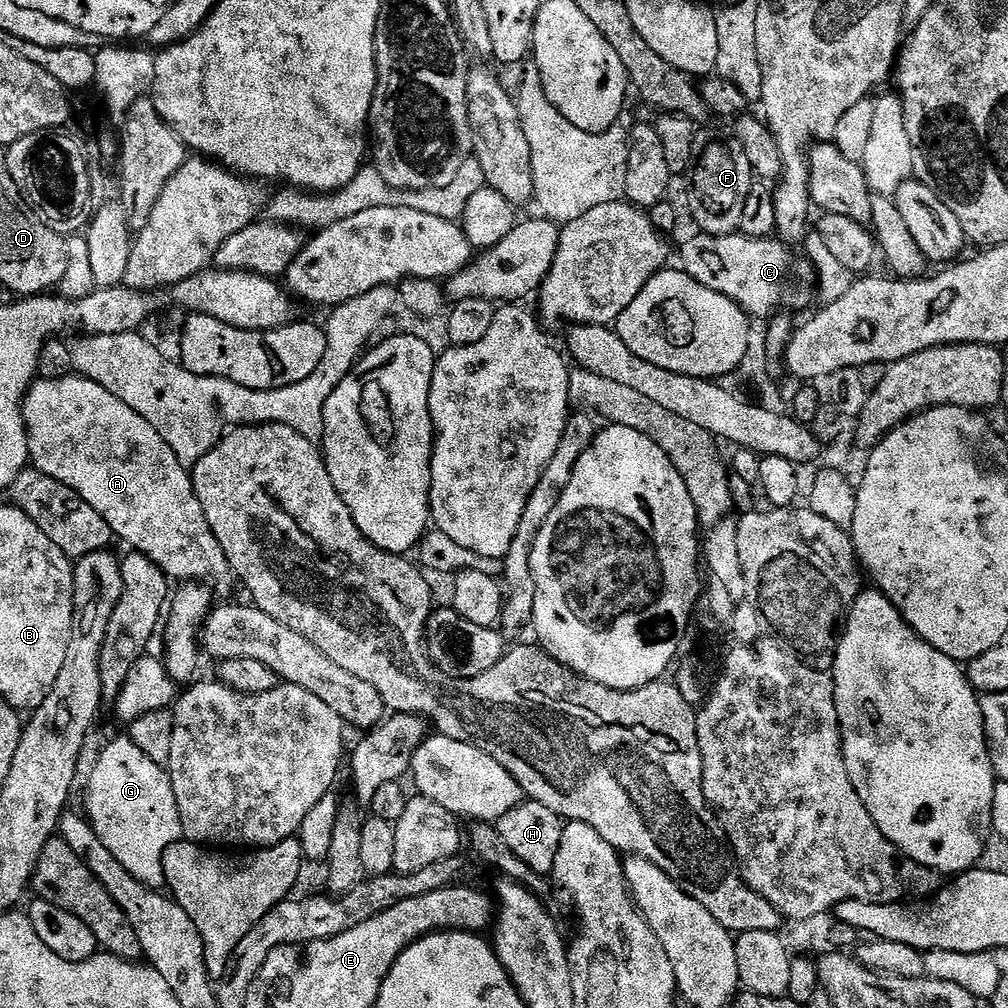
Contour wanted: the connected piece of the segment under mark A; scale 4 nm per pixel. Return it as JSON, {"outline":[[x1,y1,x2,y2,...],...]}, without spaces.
{"outline":[[69,374,49,380,37,379,24,396,24,425,28,431,28,454,34,467,39,472,45,472,50,478,70,486,70,490,74,490,86,502,90,502,90,506,94,506,94,510,98,510,98,514,102,514,102,518,106,518,113,537,117,541,125,540,129,544,127,546,129,549,150,558,150,562,157,564,169,581,213,582,212,580,220,580,224,575,229,575,228,555,222,550,218,538,213,534,210,522,206,522,202,502,198,502,198,494,192,489,189,469,184,468,182,462,178,462,174,450,170,450,170,446,162,438,162,434,158,434,158,430,154,430,154,426,150,426,150,422,146,422,146,418,142,418,142,414,130,410,130,406,126,406,126,402,122,402,122,398,110,394,110,390,106,390,106,386,98,386,98,382,87,380,86,377,79,374]]}

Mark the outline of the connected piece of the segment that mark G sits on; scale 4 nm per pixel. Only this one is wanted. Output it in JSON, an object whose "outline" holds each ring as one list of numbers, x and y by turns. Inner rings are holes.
{"outline":[[123,739,106,745,100,752,100,761,92,768,92,777,88,780,86,819,97,832,103,845,110,850,126,871,145,887,160,890,165,887,162,866,164,851,184,834,184,827,178,814,178,802,174,798,174,786,161,764,146,758,146,754,142,754,142,750,134,746,132,739]]}

